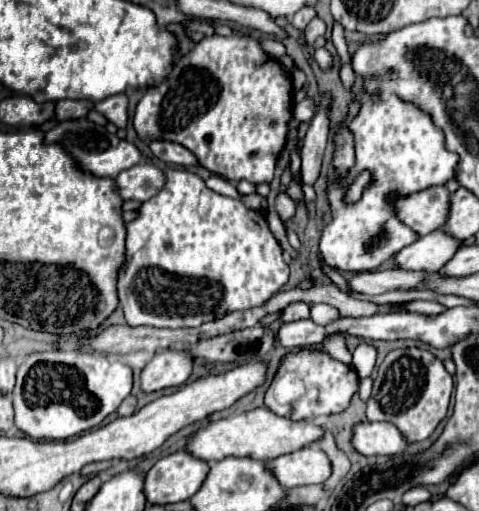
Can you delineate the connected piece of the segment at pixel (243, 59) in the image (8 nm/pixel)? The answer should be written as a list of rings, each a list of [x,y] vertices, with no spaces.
[[[234,31],[232,35],[228,37],[222,37],[222,35],[210,35],[210,37],[204,37],[200,43],[196,43],[196,47],[192,51],[188,51],[186,55],[182,55],[176,63],[174,63],[174,69],[170,71],[168,79],[162,81],[160,85],[154,85],[154,87],[148,87],[148,91],[144,93],[144,97],[138,101],[138,107],[136,107],[136,115],[134,115],[134,129],[138,131],[138,135],[144,139],[144,141],[152,141],[152,139],[162,139],[162,141],[174,141],[174,143],[180,143],[184,145],[188,151],[192,151],[196,157],[198,157],[198,165],[208,169],[210,173],[214,175],[220,175],[228,181],[250,181],[254,185],[258,183],[270,183],[274,179],[274,169],[276,169],[276,161],[286,145],[286,135],[288,135],[288,123],[292,119],[292,81],[290,81],[290,73],[286,73],[280,65],[278,59],[270,57],[260,41],[256,37],[252,37],[250,33],[240,33],[240,31]]]

